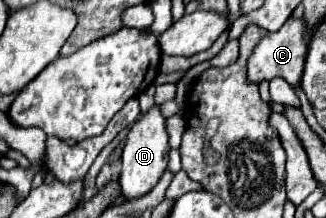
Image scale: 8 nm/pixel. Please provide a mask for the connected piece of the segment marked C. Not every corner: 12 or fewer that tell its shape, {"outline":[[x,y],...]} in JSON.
{"outline":[[290,17],[246,61],[248,83],[300,85],[310,49],[306,21]]}

